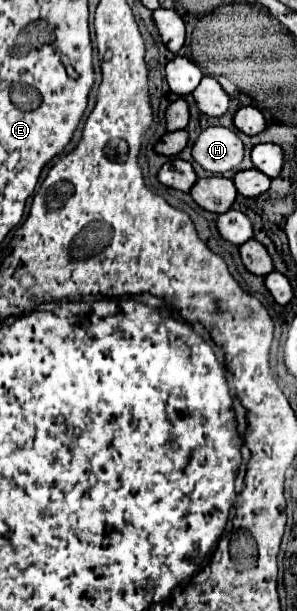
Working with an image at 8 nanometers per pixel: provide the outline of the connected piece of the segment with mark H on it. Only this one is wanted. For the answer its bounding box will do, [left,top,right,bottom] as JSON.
[191,126,243,174]

